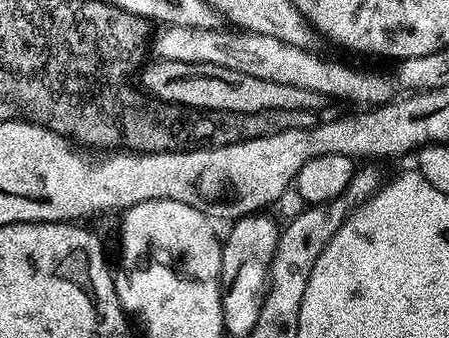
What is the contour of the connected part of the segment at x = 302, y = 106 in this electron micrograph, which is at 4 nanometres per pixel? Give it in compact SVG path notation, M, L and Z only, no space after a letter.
M154 59L146 68L143 66L141 90L149 95L151 99L159 99L161 103L177 103L184 107L196 107L199 111L235 111L236 113L260 113L261 111L275 111L276 109L300 109L301 111L314 111L317 103L320 103L319 96L308 89L296 89L296 85L280 85L276 81L264 81L261 77L248 77L248 73L236 73L236 69L224 69L220 65L188 65L184 61L164 61Z

